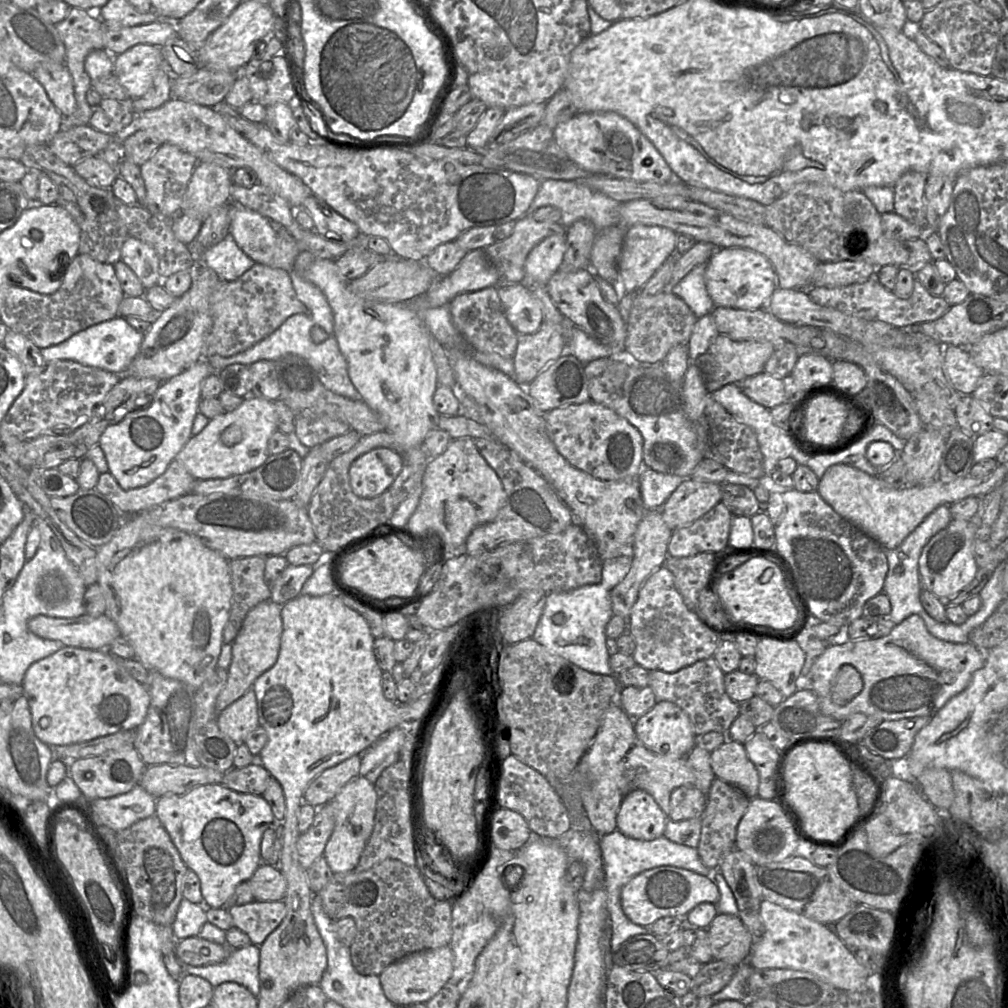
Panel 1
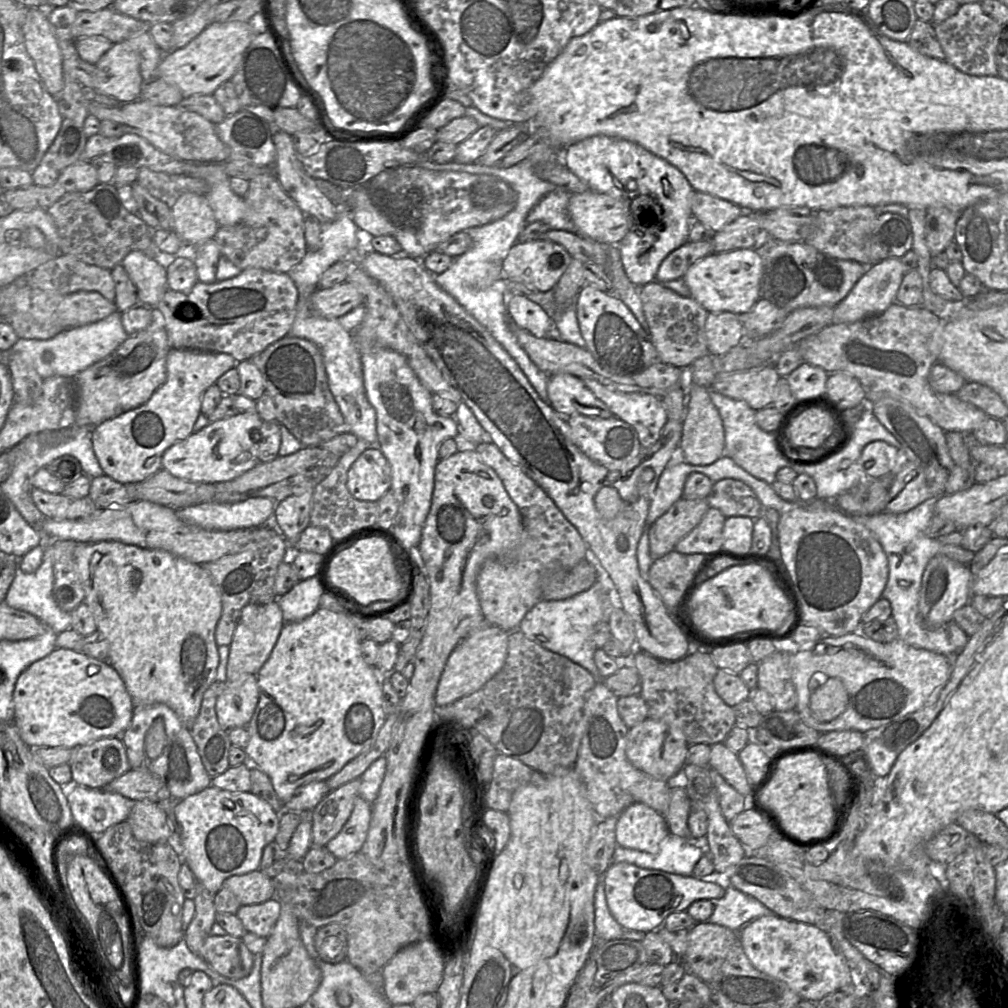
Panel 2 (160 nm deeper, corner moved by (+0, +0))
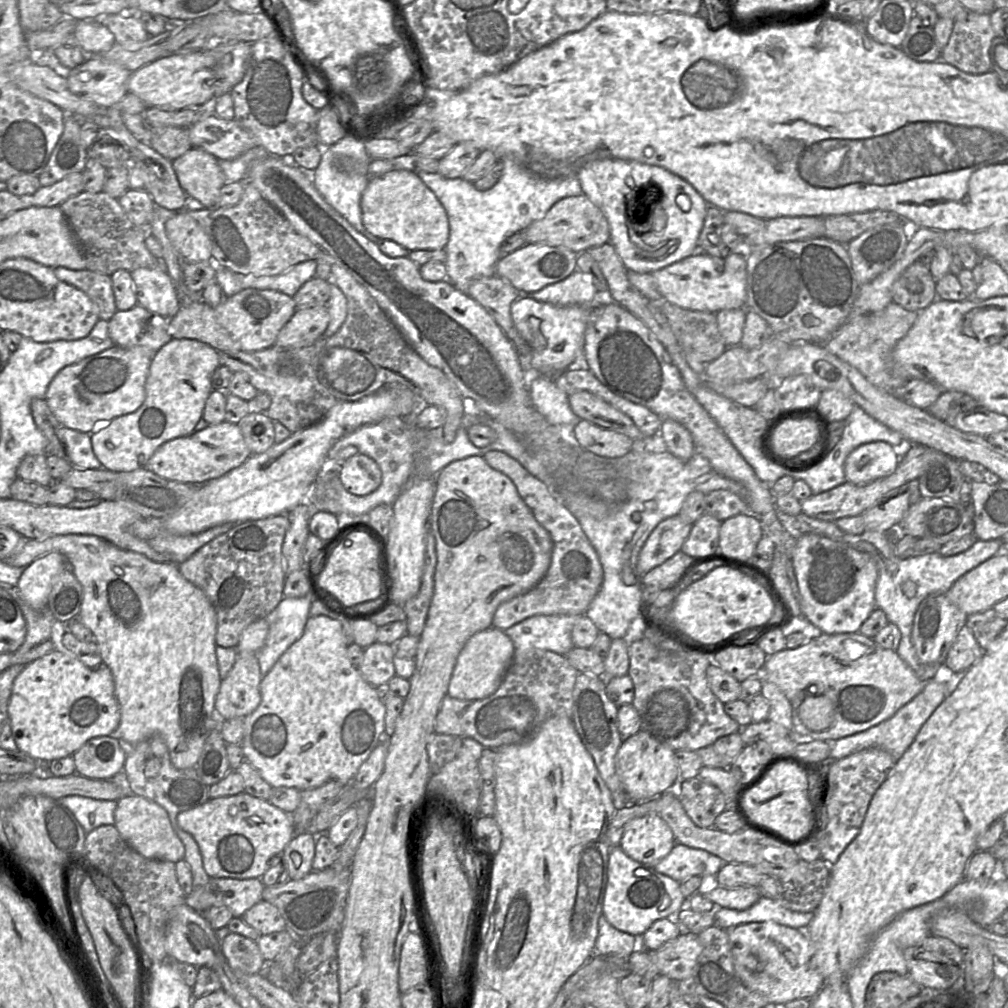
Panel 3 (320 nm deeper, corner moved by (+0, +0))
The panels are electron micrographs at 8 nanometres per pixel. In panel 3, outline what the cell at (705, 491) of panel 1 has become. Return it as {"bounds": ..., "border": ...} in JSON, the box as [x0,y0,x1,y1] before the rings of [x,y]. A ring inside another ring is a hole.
{"bounds":[636,515,692,578],"border":[[[679,515],[660,522],[649,535],[642,547],[636,564],[636,573],[641,578],[651,569],[681,551],[688,538],[692,524],[685,522]]]}

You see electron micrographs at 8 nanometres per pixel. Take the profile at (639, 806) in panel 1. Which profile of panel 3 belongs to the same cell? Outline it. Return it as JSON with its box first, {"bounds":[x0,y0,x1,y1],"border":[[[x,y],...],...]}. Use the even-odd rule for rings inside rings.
{"bounds":[620,814,675,868],"border":[[[660,814],[632,819],[620,840],[620,847],[627,856],[649,868],[666,857],[675,844],[673,832]]]}

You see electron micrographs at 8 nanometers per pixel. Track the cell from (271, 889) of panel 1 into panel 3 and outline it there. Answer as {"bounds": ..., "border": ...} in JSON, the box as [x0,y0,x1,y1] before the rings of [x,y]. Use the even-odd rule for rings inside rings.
{"bounds":[186,878,265,917],"border":[[[210,878],[203,887],[195,887],[186,896],[186,904],[200,913],[213,906],[225,906],[234,917],[242,917],[252,906],[263,900],[265,888],[260,878]]]}

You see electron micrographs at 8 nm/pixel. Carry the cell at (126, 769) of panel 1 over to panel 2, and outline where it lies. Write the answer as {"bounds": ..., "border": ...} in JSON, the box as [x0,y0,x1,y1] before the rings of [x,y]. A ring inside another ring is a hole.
{"bounds":[69,737,129,789],"border":[[[104,737],[73,749],[69,761],[72,779],[92,789],[103,789],[129,771],[126,748],[117,737]]]}

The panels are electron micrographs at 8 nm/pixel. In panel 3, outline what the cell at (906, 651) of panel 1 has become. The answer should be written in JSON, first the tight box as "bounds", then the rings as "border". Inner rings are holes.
{"bounds":[761,633,925,744],"border":[[[857,633],[822,634],[795,649],[787,649],[768,656],[761,674],[776,684],[792,706],[794,731],[798,744],[813,740],[835,742],[892,717],[925,687],[914,671],[900,658],[897,651],[882,648],[874,639]],[[815,685],[815,695],[825,695],[835,708],[835,718],[824,731],[811,731],[799,717],[799,707],[811,696],[808,687]]]}

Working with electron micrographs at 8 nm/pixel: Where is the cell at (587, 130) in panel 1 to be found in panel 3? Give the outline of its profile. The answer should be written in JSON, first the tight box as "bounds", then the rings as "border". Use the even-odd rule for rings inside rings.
{"bounds":[576,158,709,274],"border":[[[610,158],[586,163],[576,176],[583,193],[604,213],[610,229],[609,243],[614,246],[627,270],[652,274],[699,250],[698,239],[709,204],[683,178],[660,166]]]}

